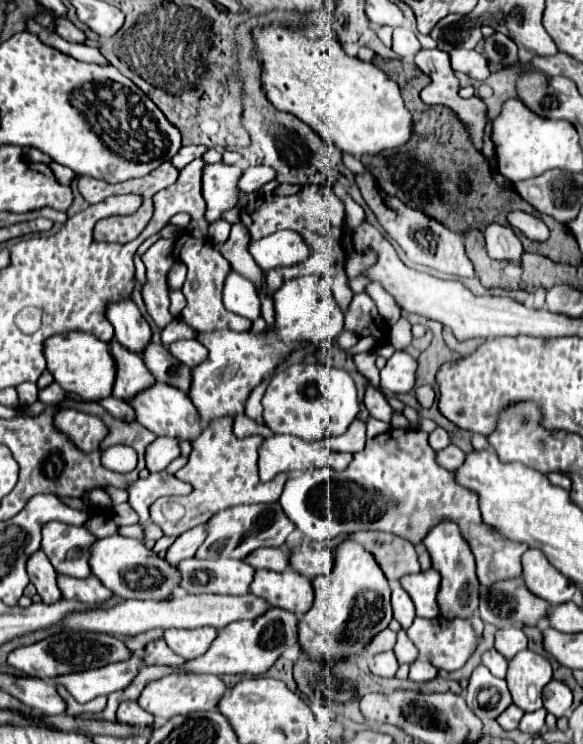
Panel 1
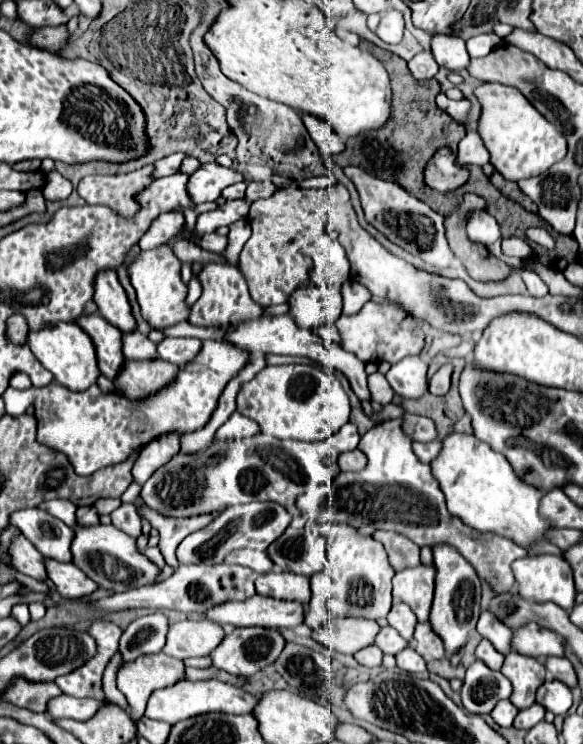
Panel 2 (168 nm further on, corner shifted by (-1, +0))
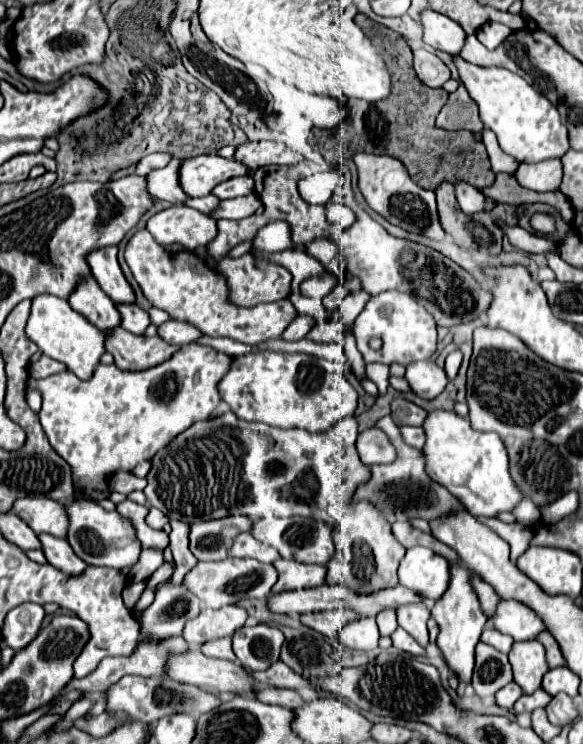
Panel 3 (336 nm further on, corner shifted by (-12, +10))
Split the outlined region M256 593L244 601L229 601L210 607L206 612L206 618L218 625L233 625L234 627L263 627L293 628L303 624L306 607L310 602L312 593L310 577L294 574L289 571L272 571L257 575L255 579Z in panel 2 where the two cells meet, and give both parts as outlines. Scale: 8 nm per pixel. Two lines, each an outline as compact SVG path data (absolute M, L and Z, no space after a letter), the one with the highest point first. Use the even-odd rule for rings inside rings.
M272 571L257 575L255 588L258 595L302 602L306 606L312 596L310 577L289 571Z
M257 593L244 601L229 601L210 607L206 618L218 625L234 627L293 628L303 624L306 605L278 600Z

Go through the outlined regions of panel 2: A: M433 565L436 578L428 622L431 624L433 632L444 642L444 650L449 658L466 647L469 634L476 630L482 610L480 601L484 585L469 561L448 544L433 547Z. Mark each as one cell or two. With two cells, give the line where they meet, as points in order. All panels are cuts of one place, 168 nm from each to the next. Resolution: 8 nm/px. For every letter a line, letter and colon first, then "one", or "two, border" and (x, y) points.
A: one

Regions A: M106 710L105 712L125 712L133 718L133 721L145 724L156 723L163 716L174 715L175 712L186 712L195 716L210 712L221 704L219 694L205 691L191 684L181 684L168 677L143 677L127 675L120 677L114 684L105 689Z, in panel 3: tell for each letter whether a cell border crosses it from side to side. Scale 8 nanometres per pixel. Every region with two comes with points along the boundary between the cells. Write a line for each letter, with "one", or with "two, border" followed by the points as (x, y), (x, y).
A: one

